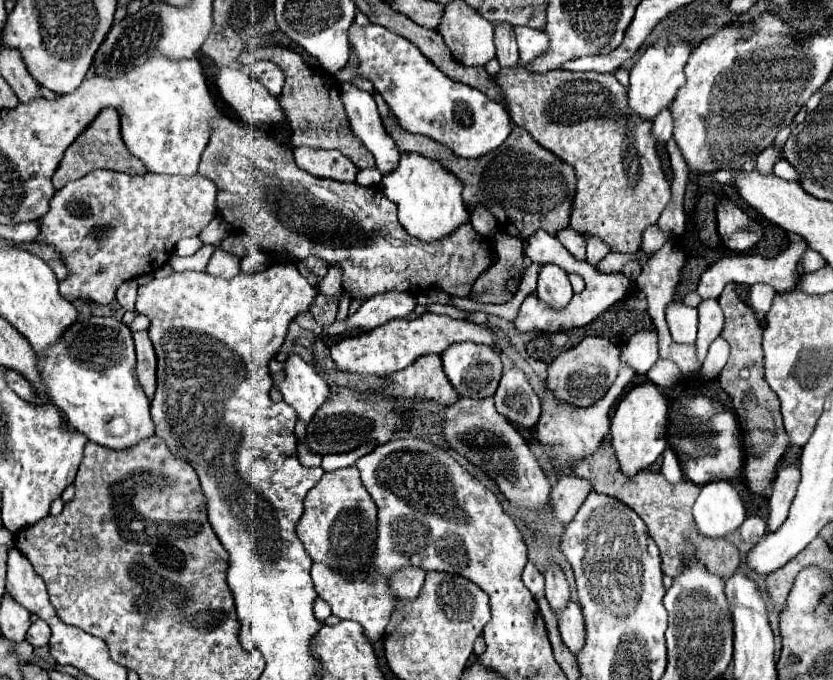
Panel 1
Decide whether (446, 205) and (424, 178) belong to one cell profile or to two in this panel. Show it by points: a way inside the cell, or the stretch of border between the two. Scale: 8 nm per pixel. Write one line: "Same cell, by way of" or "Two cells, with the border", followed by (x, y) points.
Same cell, by way of (440, 188)

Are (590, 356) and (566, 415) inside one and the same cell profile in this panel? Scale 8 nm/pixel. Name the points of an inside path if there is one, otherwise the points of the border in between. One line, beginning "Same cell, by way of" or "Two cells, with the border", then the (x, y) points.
Two cells, with the border (548, 389), (564, 405), (571, 405), (582, 409), (594, 406), (604, 396)

